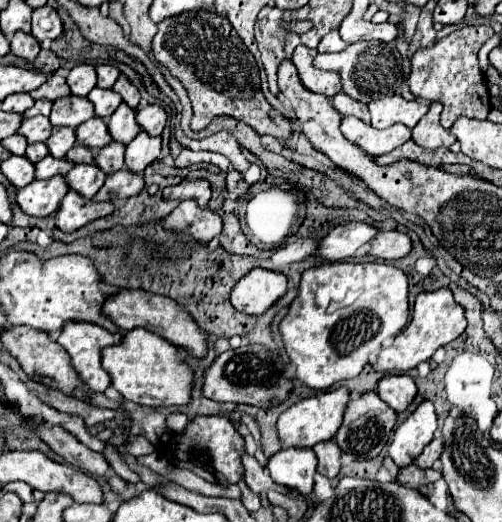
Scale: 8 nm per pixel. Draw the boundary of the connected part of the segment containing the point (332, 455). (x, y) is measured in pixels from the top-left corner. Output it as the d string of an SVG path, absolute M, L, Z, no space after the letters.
M325 441L323 445L315 445L313 447L317 459L319 459L319 465L317 465L317 471L329 479L337 477L339 471L341 471L341 455L343 451L337 447L335 441Z

